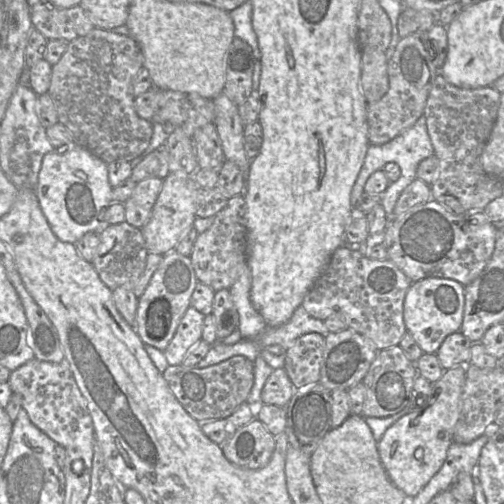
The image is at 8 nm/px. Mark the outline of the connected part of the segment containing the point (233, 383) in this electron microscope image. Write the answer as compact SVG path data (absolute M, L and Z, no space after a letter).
M237 355L204 368L169 365L162 374L185 411L198 422L206 422L230 416L247 400L254 383L254 364Z

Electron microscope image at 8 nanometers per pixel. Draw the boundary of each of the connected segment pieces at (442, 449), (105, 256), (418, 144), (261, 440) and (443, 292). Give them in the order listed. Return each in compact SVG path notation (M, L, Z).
M465 366L445 370L441 378L432 384L430 400L424 406L398 419L378 441L377 448L382 466L390 481L407 496L407 502L440 470L446 459L460 415L459 402L465 379Z
M127 222L109 225L99 234L100 244L95 252L91 262L101 281L111 290L122 286L125 288L134 288L139 277L143 273L146 266L148 251L146 248L143 234L139 228L130 225Z
M422 115L412 127L403 131L388 143L382 145L370 144L364 163L351 191L350 203L352 208L357 206L358 201L364 193L364 186L369 176L375 171L383 169L387 163L394 162L400 167L401 175L397 181L390 182L387 189L381 193L381 205L387 217L392 217L397 199L404 189L417 178L416 171L419 163L433 154L434 149L427 131L426 117L424 115Z
M255 417L220 446L225 457L234 465L260 469L269 463L275 445L275 436Z
M429 277L411 284L403 308L407 332L423 353L435 354L447 336L462 326L465 306L465 286L453 279Z

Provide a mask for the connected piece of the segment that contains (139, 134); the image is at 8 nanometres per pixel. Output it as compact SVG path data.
M96 27L88 34L69 42L60 60L52 66L47 93L55 105L58 122L70 131L74 143L84 147L107 164L116 161L130 162L141 155L150 144L153 123L137 115L132 87L133 79L143 67L141 49L131 36Z

